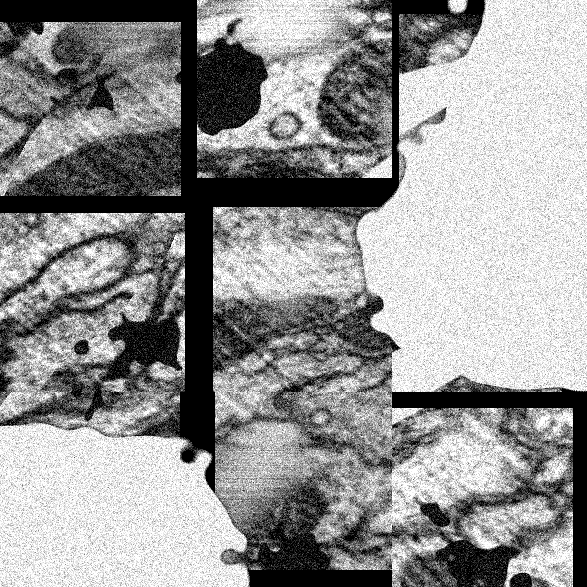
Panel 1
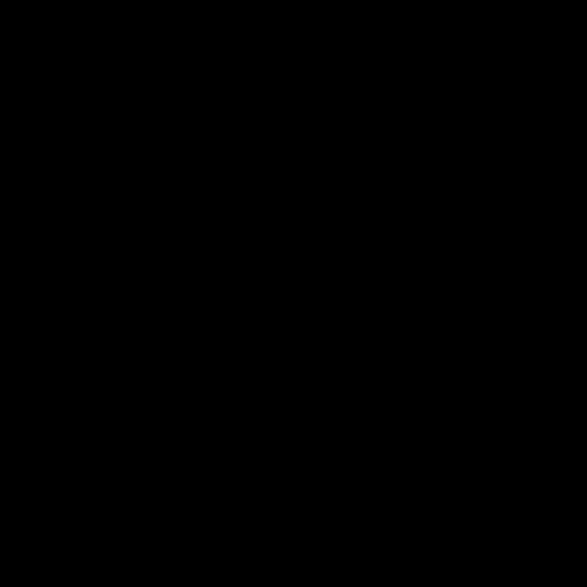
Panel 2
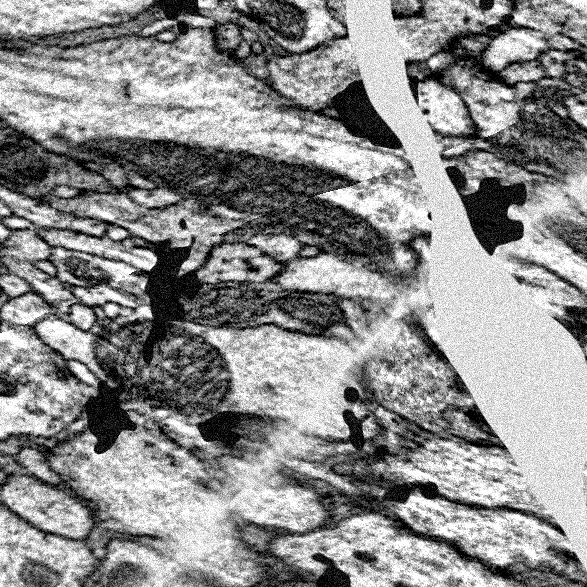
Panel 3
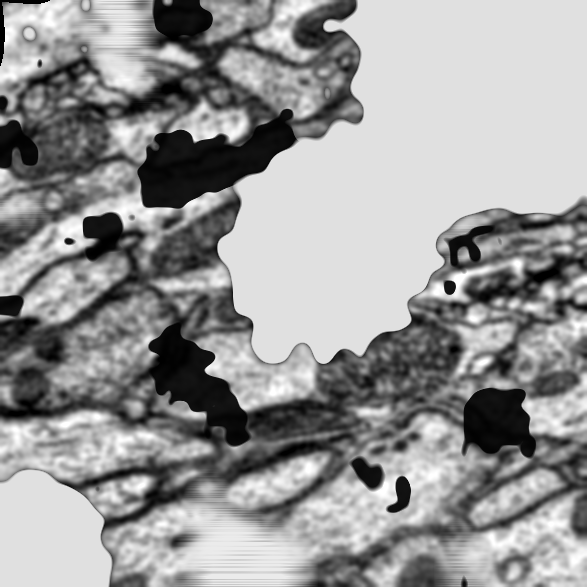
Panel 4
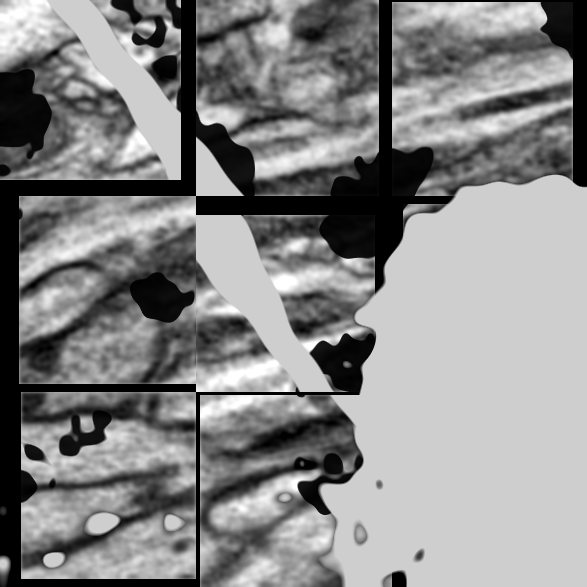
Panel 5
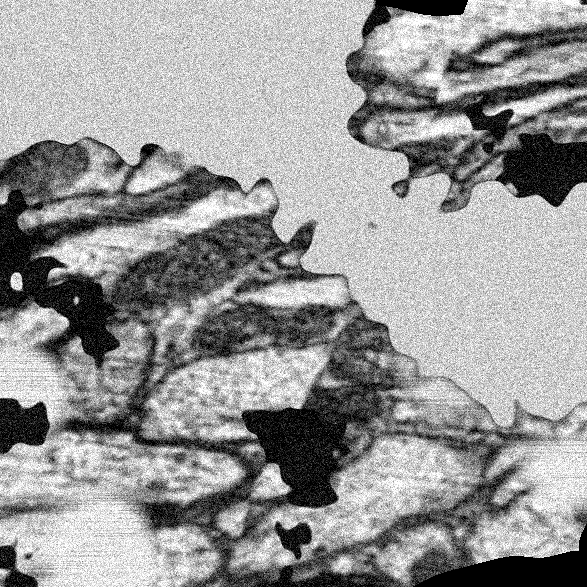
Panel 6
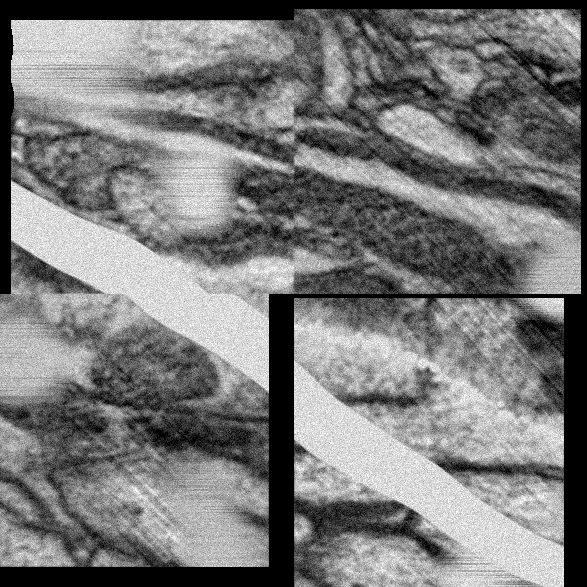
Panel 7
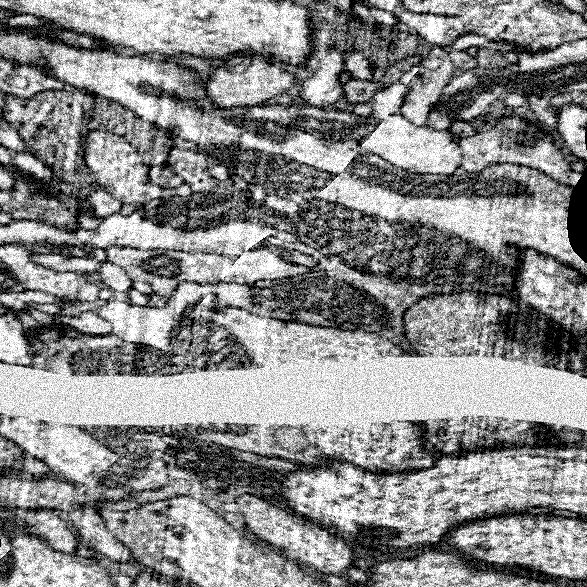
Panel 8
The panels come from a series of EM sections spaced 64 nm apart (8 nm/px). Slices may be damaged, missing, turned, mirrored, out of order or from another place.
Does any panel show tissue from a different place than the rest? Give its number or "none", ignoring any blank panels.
none

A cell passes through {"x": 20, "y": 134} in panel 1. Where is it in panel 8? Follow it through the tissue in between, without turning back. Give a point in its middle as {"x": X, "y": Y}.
{"x": 418, "y": 149}

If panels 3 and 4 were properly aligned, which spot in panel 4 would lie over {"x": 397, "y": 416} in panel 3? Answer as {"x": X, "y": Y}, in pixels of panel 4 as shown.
{"x": 133, "y": 388}

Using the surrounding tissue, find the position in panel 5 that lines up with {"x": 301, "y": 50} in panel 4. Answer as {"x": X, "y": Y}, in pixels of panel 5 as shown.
{"x": 296, "y": 44}

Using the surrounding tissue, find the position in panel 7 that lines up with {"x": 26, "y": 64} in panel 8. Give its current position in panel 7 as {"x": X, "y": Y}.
{"x": 47, "y": 112}

